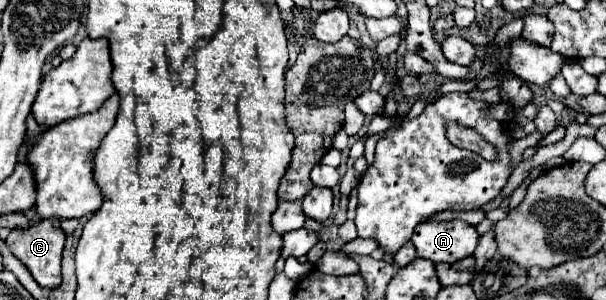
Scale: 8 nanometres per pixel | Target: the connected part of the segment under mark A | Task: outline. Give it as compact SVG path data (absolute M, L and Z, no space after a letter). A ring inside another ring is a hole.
M461 219L425 221L415 229L411 241L417 247L417 255L423 259L433 263L455 263L473 255L479 233L473 225Z

